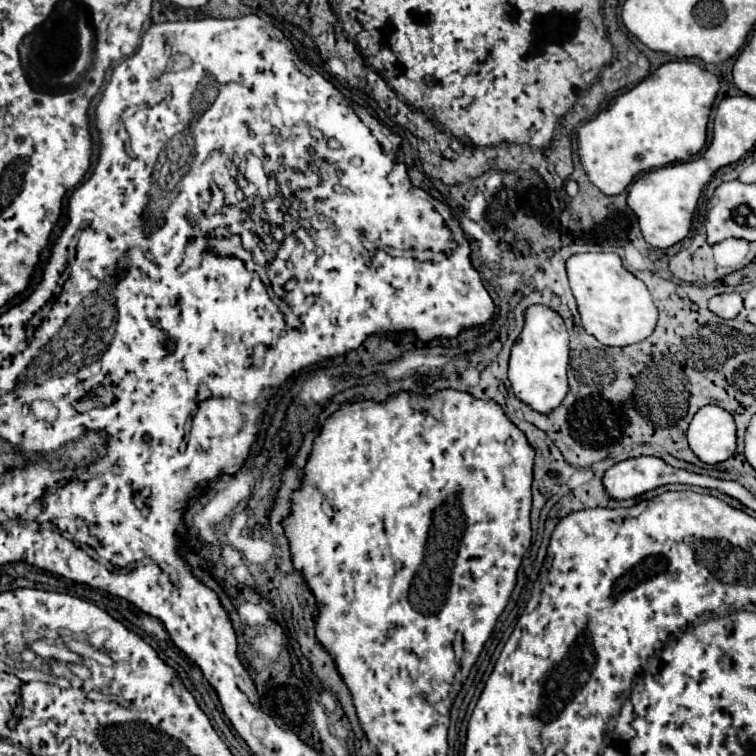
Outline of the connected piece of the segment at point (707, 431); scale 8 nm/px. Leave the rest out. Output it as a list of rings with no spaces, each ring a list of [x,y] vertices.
[[[713,404],[699,408],[689,424],[687,440],[691,450],[705,464],[723,462],[735,452],[737,446],[735,420],[729,412]]]

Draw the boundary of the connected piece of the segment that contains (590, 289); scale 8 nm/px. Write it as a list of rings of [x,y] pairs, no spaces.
[[[613,252],[573,254],[567,260],[567,274],[569,274],[569,284],[573,290],[573,296],[575,296],[577,306],[579,306],[583,328],[591,336],[595,336],[601,344],[605,344],[605,346],[629,346],[629,344],[637,344],[637,342],[641,342],[653,334],[655,324],[657,324],[657,306],[653,304],[647,286],[635,274],[631,274],[629,270],[623,268],[621,258],[617,254],[613,254]]]

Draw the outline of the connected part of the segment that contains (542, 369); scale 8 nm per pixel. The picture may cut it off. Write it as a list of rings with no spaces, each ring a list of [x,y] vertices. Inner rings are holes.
[[[543,304],[529,306],[525,310],[523,330],[515,344],[511,346],[509,380],[515,390],[515,396],[529,404],[533,410],[549,414],[563,402],[569,390],[567,364],[569,364],[569,334],[563,318]]]

